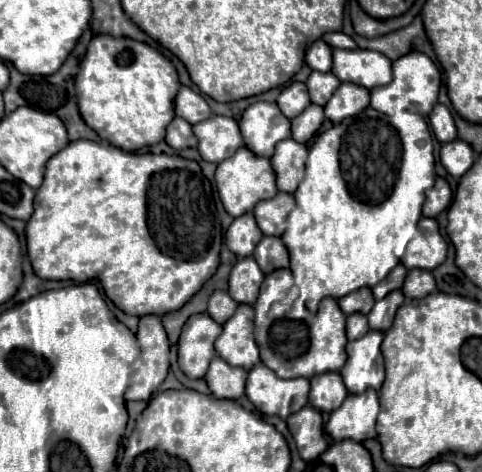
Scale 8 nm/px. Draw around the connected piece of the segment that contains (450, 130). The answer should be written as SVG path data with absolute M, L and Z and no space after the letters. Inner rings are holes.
M435 105L429 115L429 125L437 137L439 143L449 143L457 139L457 129L453 123L453 117L445 105Z

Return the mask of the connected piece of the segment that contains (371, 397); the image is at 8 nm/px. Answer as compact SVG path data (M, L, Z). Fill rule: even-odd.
M367 389L361 395L347 395L343 405L329 415L325 431L335 439L365 441L377 437L375 421L379 413L377 391Z

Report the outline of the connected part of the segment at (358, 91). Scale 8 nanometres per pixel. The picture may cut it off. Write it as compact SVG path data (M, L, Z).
M341 83L337 93L333 93L329 103L325 105L325 117L337 125L347 117L355 117L367 107L369 107L369 91L365 87Z

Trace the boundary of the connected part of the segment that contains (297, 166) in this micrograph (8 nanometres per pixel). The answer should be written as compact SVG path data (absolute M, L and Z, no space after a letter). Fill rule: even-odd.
M285 139L281 145L277 145L275 155L271 157L271 165L277 179L277 189L285 193L295 193L297 185L303 179L305 173L305 161L307 161L307 147Z

